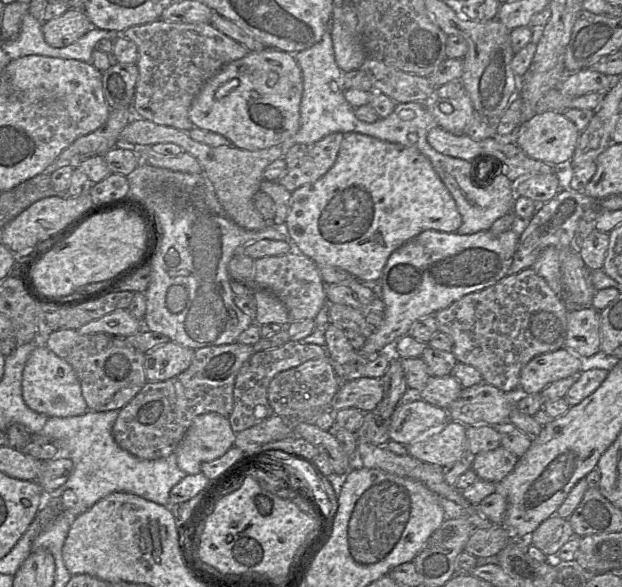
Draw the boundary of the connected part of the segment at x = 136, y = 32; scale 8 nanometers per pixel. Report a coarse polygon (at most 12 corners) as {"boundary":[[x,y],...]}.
{"boundary":[[158,19],[139,52],[134,116],[185,132],[223,66],[249,52],[209,23]]}

